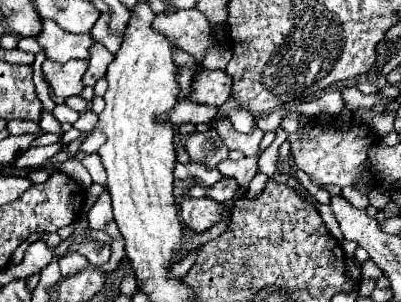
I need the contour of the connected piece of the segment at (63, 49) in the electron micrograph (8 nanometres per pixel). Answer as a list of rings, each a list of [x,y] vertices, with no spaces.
[[[54,20],[42,22],[42,34],[36,40],[46,50],[46,58],[60,62],[60,64],[64,64],[72,58],[88,60],[90,58],[90,44],[96,42],[90,32],[84,32],[84,34],[66,32]]]

